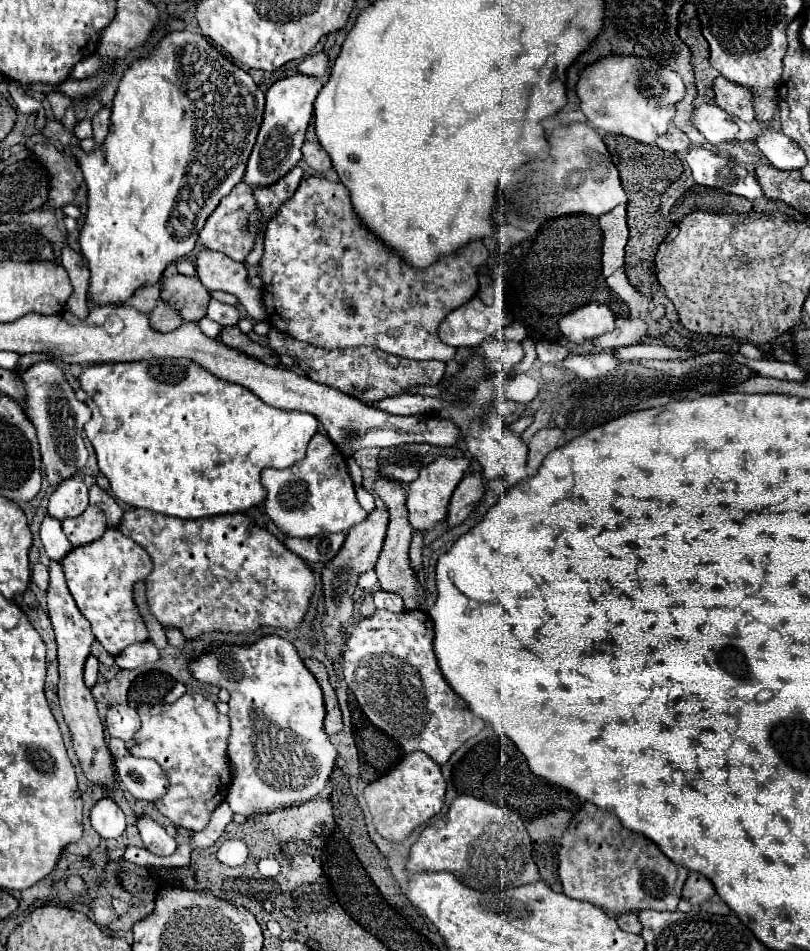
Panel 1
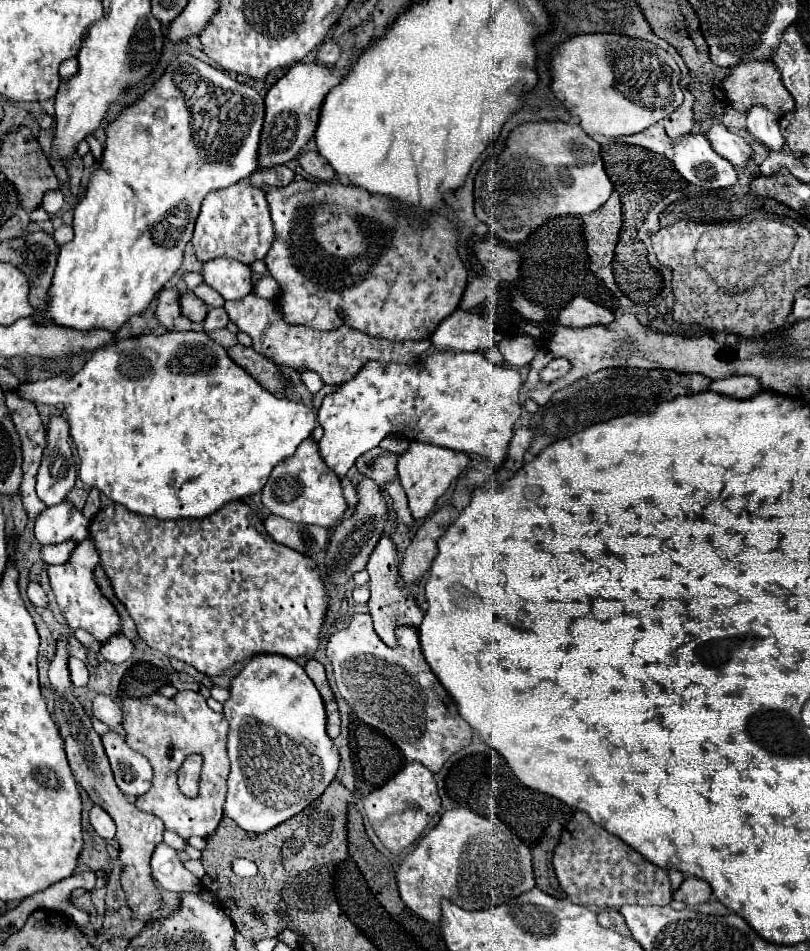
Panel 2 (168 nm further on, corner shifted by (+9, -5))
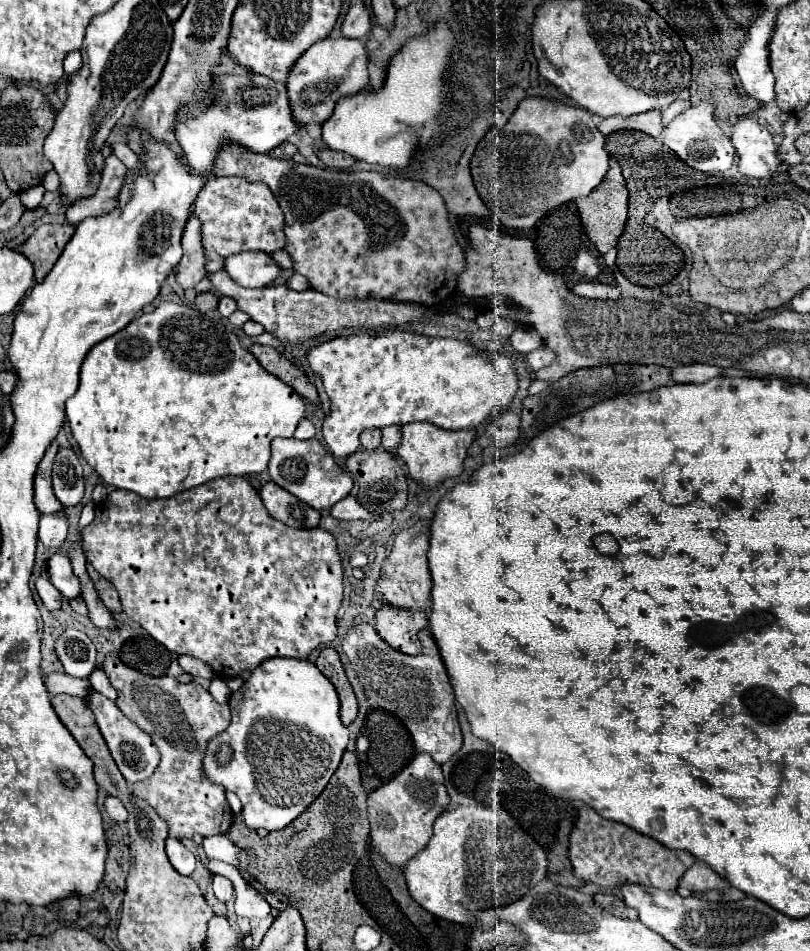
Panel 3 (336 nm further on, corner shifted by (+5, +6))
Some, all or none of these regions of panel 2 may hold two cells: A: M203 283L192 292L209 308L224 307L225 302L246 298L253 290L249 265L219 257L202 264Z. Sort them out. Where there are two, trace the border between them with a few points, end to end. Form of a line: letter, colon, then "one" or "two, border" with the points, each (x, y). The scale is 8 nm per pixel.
A: two, border (203, 283), (214, 289), (226, 300)

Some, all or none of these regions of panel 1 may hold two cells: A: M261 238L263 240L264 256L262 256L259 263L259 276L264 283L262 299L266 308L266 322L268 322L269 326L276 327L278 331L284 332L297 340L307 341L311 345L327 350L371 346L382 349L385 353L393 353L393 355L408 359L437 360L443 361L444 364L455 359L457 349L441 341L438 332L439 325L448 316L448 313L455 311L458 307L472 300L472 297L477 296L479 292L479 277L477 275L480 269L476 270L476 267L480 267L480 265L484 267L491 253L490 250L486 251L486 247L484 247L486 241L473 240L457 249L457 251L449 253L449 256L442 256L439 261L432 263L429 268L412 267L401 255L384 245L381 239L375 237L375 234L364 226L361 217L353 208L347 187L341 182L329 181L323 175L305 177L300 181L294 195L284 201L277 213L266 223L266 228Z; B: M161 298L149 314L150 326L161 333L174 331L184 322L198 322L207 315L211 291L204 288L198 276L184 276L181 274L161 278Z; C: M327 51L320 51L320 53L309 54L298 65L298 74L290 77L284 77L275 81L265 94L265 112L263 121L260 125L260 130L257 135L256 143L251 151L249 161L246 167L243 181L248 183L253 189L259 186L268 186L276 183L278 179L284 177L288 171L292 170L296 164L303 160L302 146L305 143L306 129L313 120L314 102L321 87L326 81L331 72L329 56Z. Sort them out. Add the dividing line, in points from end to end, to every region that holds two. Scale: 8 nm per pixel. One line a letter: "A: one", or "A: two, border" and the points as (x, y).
A: one
B: two, border (161, 298), (169, 303), (185, 321)
C: two, border (298, 73), (308, 74), (323, 81)

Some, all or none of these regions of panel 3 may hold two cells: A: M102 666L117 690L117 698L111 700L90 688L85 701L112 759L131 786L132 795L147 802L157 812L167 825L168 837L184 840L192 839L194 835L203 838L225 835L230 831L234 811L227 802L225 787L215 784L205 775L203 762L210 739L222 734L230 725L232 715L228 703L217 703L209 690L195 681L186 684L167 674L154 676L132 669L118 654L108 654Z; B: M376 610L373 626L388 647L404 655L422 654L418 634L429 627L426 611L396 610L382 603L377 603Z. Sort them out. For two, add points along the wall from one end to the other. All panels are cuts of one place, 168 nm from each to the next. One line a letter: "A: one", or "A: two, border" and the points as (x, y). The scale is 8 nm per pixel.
A: two, border (114, 700), (116, 706), (150, 736), (159, 753), (154, 771), (130, 785)
B: one

